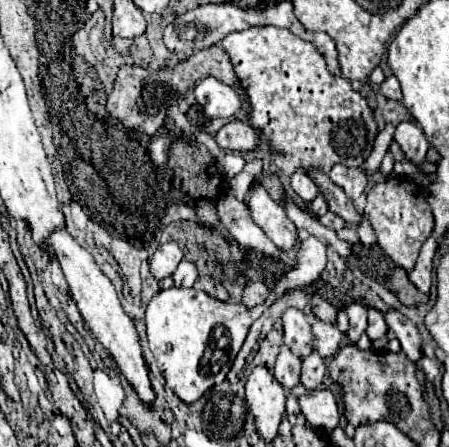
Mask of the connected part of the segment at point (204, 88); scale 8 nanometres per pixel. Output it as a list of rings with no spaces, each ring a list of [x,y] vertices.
[[[206,77],[196,83],[196,101],[202,105],[204,113],[214,119],[214,117],[232,117],[240,109],[240,97],[236,91],[224,83],[220,83],[216,77]]]

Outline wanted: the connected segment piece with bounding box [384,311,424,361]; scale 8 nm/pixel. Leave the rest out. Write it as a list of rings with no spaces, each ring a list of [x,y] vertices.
[[[388,311],[384,315],[386,315],[388,327],[396,333],[396,339],[400,341],[402,351],[408,355],[408,359],[410,361],[420,361],[424,343],[422,343],[418,327],[410,319],[406,319],[400,311]]]

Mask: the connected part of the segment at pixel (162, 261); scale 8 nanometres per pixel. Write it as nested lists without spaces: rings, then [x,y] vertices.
[[[168,241],[156,249],[154,257],[150,257],[150,271],[156,279],[170,277],[182,259],[184,259],[182,245],[176,241]]]

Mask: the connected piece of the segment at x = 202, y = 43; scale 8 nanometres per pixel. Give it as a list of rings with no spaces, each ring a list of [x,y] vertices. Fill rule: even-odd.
[[[282,1],[278,5],[274,5],[272,9],[264,9],[264,11],[258,11],[258,9],[240,9],[240,7],[234,7],[232,3],[222,3],[222,5],[202,5],[198,9],[192,9],[192,11],[186,11],[184,15],[176,17],[164,31],[164,43],[170,51],[174,53],[182,53],[182,55],[190,55],[194,51],[200,51],[202,47],[210,47],[210,45],[216,45],[218,41],[222,41],[228,33],[234,33],[234,31],[242,31],[242,29],[248,29],[248,27],[254,27],[254,25],[276,25],[276,27],[286,27],[290,29],[294,35],[300,35],[302,39],[306,41],[312,41],[316,47],[320,47],[322,55],[326,57],[326,63],[328,63],[328,69],[336,75],[340,75],[340,69],[338,69],[338,59],[336,59],[336,47],[332,43],[332,39],[324,33],[312,33],[312,31],[306,31],[300,21],[296,19],[296,15],[292,13],[292,3],[290,1]]]

